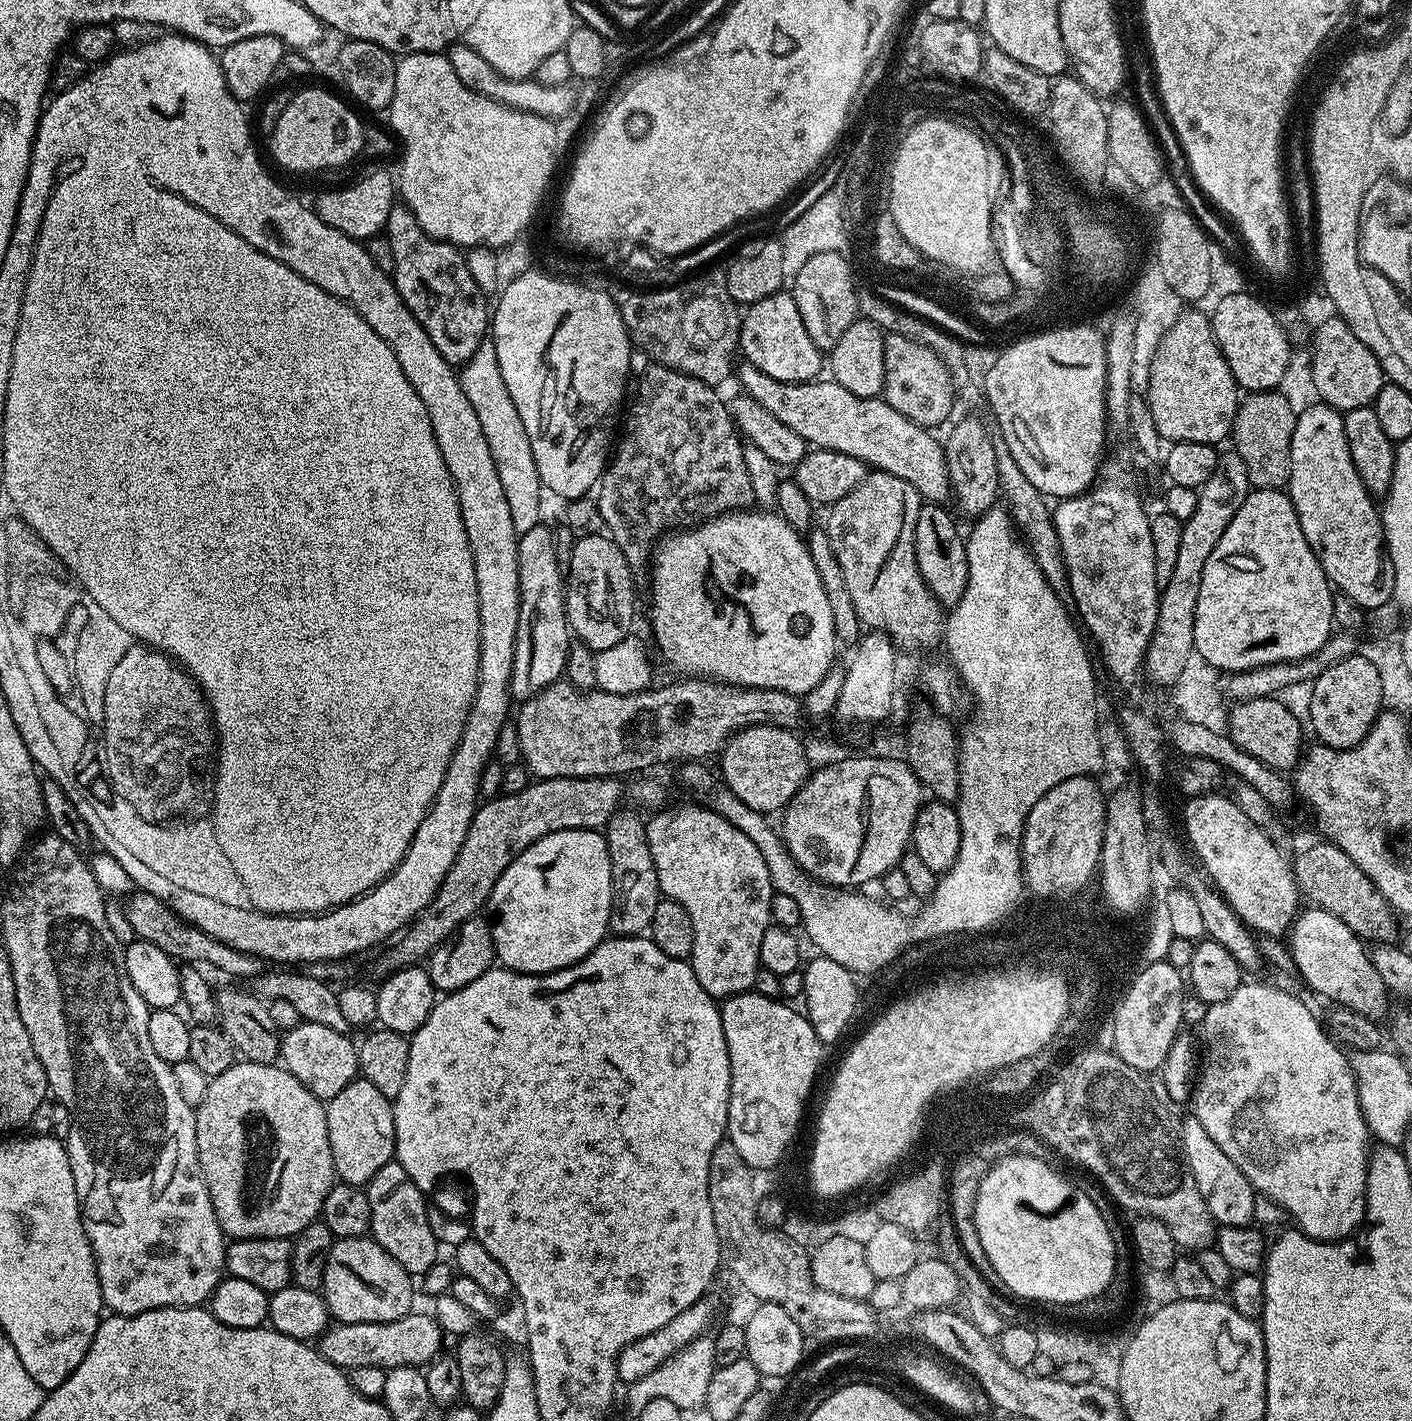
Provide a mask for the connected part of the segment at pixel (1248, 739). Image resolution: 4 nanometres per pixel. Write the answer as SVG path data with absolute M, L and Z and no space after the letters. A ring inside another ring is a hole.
M1254 696L1250 702L1233 703L1230 710L1231 715L1227 717L1226 728L1230 733L1230 739L1239 748L1252 753L1254 758L1277 770L1292 770L1300 763L1302 749L1305 747L1305 729L1298 721L1293 720L1290 713L1285 712L1282 705L1274 702L1273 697Z

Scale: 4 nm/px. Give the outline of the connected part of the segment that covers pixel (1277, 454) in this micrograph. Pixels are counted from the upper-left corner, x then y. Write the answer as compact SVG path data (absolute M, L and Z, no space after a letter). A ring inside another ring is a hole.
M1283 391L1249 392L1240 401L1240 408L1236 411L1236 417L1232 423L1230 433L1231 447L1242 458L1246 466L1249 485L1257 488L1287 489L1288 475L1290 474L1290 442L1294 438L1294 426L1296 425L1297 409L1283 396Z

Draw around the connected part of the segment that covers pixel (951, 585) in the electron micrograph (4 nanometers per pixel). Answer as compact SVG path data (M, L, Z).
M927 502L921 503L918 522L914 522L914 554L918 570L934 598L945 609L955 608L962 598L968 581L968 559L966 558L965 537L960 536L956 520L944 509Z

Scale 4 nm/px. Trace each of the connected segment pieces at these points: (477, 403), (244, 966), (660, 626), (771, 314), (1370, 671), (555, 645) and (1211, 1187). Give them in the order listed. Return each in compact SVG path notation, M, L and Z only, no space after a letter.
M491 338L482 341L478 350L474 350L472 357L459 369L458 375L466 399L470 406L474 406L474 414L478 414L478 423L482 425L482 434L486 434L490 454L494 454L494 466L498 466L498 478L506 496L539 496L542 485L534 462L534 450L530 450L530 437L510 398L510 390L506 390L502 370L498 370L498 350Z
M136 890L127 897L126 902L128 905L124 908L124 916L128 919L129 926L132 927L131 935L146 942L154 942L154 946L158 946L158 950L162 950L173 960L183 962L188 966L199 965L201 963L199 960L209 960L218 971L225 972L228 976L242 976L251 979L260 975L262 962L258 957L212 940L210 934L198 930L198 926L194 926L178 914L174 914L174 910L170 910L170 906L166 906L166 902L154 898L154 894Z
M752 511L726 512L723 516L715 516L713 520L705 520L703 524L689 527L685 532L673 531L655 545L650 557L650 569L652 568L652 632L656 635L656 648L660 651L661 658L685 677L707 678L713 682L734 684L742 688L773 688L803 698L810 690L814 690L814 686L818 686L818 682L822 682L826 670L830 670L830 666L838 660L838 641L834 617L830 615L830 602L826 602L826 590L822 590L822 582L818 579L814 558L810 558L805 537L792 528L790 522L782 519L779 511Z
M788 290L747 305L740 322L739 351L747 363L762 370L762 374L770 374L770 378L778 378L778 382L802 384L821 375L821 349L810 342L810 334L806 334L806 326L802 326L802 314L798 314L798 306Z
M1360 655L1347 656L1342 662L1327 668L1317 680L1311 681L1307 695L1311 699L1308 724L1316 731L1315 739L1331 748L1353 748L1360 744L1372 729L1372 723L1384 704L1378 669Z
M547 523L519 533L518 586L520 609L511 689L513 697L523 702L564 676L570 647L568 612L564 609L565 585L558 572L555 534L551 527L547 528Z
M1188 1114L1184 1125L1182 1123L1179 1125L1178 1139L1184 1160L1190 1166L1190 1174L1194 1174L1194 1181L1198 1182L1198 1190L1217 1225L1226 1228L1251 1225L1255 1214L1255 1200L1258 1197L1256 1189L1252 1187L1246 1174L1242 1174L1238 1166L1234 1166L1230 1154L1225 1154L1222 1146L1218 1146L1218 1142L1214 1142L1214 1138L1206 1134L1206 1126L1198 1122L1195 1114Z

